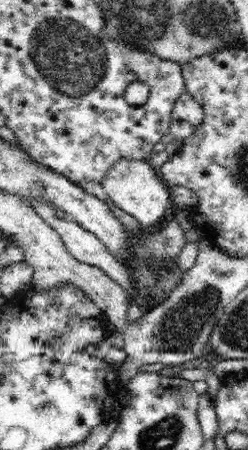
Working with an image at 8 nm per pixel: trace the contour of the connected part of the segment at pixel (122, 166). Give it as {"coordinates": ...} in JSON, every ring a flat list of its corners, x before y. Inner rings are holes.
{"coordinates":[[122,156,106,170,106,174,100,182,104,192,108,194,115,205,140,222,141,234,152,233,158,228,160,219,168,210,171,194,167,181,148,159]]}

